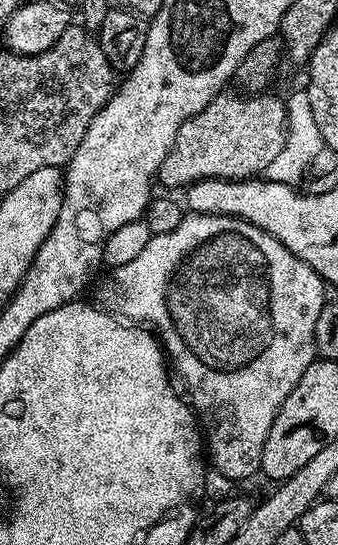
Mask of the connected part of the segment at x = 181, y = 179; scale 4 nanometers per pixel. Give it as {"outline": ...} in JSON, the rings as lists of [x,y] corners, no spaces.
{"outline":[[[220,94],[177,130],[177,138],[159,167],[158,183],[186,189],[199,180],[250,180],[266,173],[287,137],[287,106],[270,94]]]}

